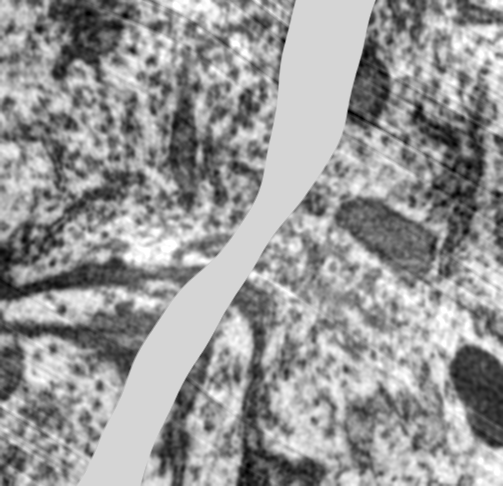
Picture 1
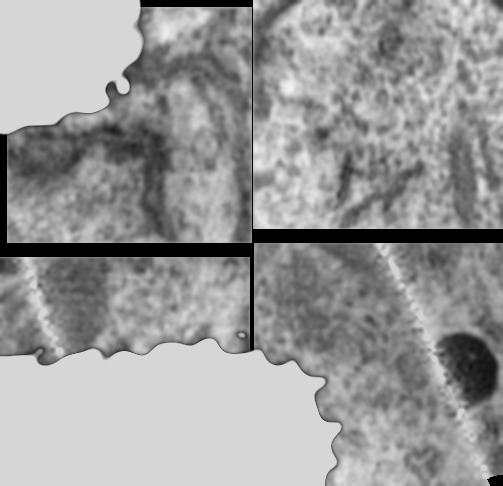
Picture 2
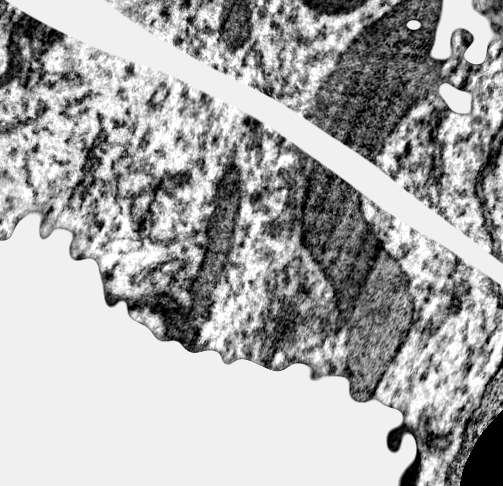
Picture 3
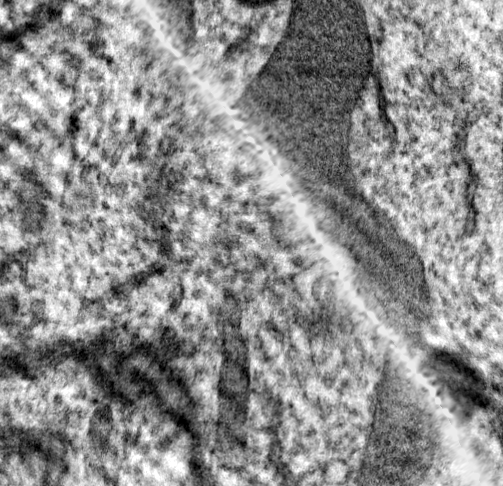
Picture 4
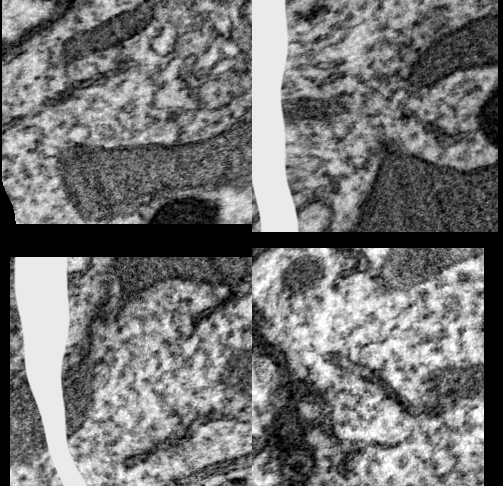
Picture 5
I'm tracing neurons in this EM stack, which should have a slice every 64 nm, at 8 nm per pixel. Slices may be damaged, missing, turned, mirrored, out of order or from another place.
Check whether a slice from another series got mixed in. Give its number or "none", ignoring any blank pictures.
none

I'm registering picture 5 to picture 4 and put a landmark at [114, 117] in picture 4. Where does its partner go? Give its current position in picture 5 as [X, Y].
[337, 44]

